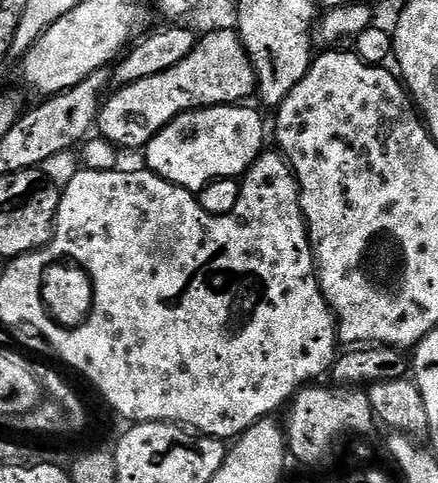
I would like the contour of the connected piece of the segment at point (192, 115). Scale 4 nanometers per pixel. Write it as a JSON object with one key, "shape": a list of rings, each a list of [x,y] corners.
{"shape":[[[246,104],[213,105],[209,109],[191,109],[180,117],[174,117],[145,147],[146,168],[169,183],[182,189],[198,191],[209,181],[220,177],[242,178],[264,152],[263,121],[255,109],[246,109]]]}

